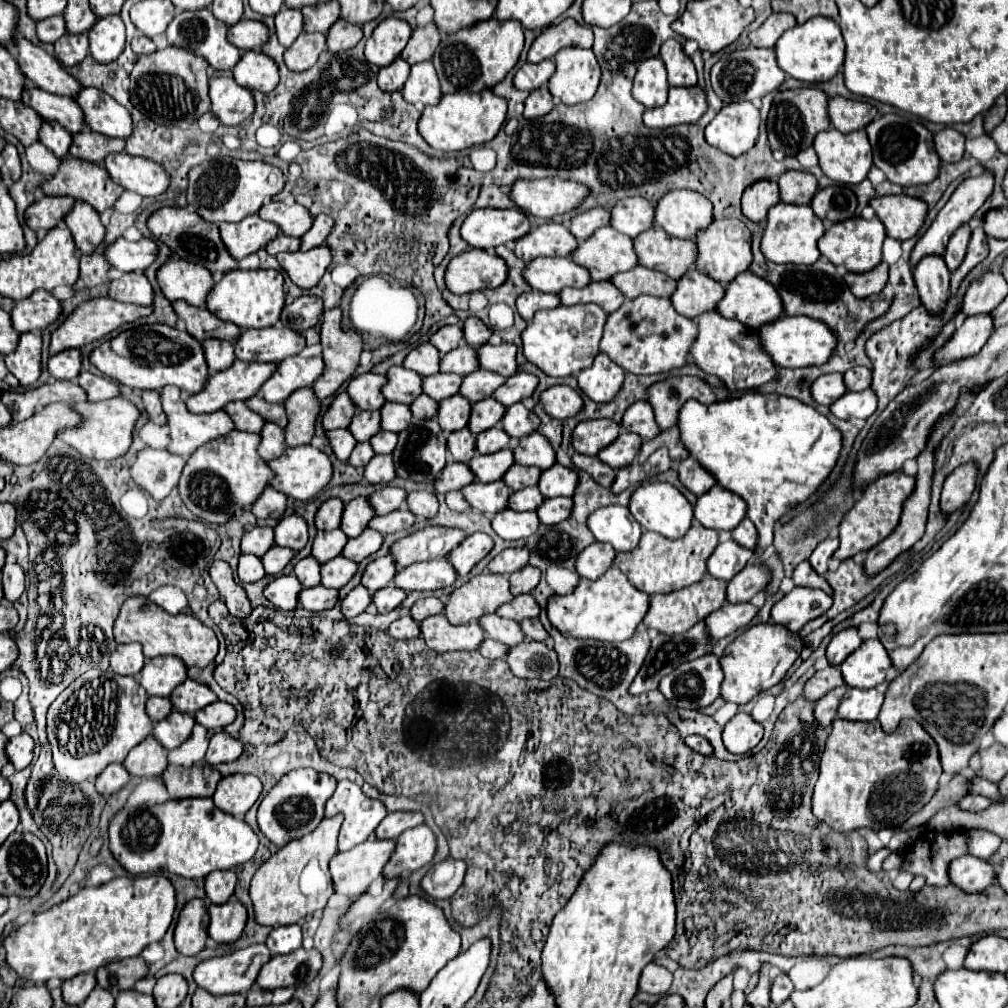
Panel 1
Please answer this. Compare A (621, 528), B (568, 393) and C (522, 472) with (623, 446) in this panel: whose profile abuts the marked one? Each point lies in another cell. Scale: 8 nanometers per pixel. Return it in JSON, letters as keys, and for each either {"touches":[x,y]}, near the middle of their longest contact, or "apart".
{"A":"apart","B":"apart","C":"apart"}

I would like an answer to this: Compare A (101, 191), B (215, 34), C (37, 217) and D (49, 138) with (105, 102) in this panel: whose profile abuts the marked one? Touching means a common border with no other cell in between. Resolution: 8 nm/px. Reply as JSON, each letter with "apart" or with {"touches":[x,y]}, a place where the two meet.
{"A":"apart","B":"apart","C":"apart","D":"apart"}

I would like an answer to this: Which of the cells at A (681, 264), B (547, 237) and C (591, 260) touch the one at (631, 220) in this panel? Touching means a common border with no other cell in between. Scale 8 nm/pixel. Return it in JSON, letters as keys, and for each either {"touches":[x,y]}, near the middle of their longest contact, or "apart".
{"A":{"touches":[643,232]},"B":"apart","C":{"touches":[621,232]}}

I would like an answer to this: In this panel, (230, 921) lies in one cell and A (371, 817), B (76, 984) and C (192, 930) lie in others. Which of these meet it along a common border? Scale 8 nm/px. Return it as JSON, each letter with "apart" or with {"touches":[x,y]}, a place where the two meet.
{"A":"apart","B":"apart","C":{"touches":[208,923]}}

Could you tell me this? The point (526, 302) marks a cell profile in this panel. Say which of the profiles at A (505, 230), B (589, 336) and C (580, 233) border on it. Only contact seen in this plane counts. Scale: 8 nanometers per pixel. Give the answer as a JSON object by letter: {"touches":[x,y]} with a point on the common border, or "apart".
{"A":"apart","B":{"touches":[543,309]},"C":"apart"}

